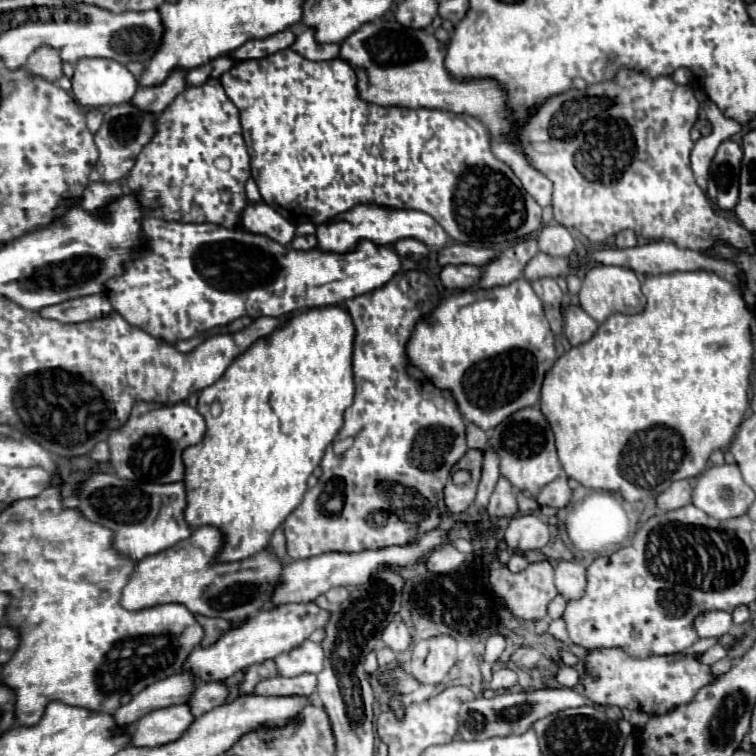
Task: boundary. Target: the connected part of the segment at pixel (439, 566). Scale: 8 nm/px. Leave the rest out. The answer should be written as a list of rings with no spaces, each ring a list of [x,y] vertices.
[[[443,544],[439,546],[439,550],[433,550],[427,560],[425,566],[431,572],[439,572],[439,574],[447,574],[451,570],[455,570],[459,564],[465,562],[465,556],[461,552],[457,552],[451,544]]]

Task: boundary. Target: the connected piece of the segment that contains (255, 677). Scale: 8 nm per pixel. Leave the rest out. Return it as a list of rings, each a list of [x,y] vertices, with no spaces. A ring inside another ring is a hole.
[[[267,660],[267,662],[261,662],[261,664],[253,664],[245,670],[243,674],[243,680],[239,684],[239,692],[241,694],[255,694],[255,686],[263,680],[263,678],[269,678],[269,676],[277,676],[277,670],[275,670],[275,662],[273,660]]]

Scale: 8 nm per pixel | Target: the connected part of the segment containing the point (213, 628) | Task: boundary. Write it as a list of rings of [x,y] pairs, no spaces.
[[[197,616],[197,622],[203,626],[203,640],[201,646],[211,646],[223,632],[227,632],[231,628],[231,622],[223,620],[223,618],[205,618],[205,616]]]

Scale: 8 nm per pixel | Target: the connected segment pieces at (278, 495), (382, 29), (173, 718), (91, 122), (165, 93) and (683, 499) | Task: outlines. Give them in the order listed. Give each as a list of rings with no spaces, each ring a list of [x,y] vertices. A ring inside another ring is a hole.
[[[323,306],[323,308],[315,308],[309,310],[305,314],[297,314],[293,318],[287,320],[287,324],[283,324],[283,328],[275,330],[271,336],[257,340],[247,352],[243,352],[239,358],[235,358],[235,362],[225,370],[225,374],[211,384],[209,388],[205,388],[199,394],[199,404],[197,410],[199,414],[205,418],[207,422],[207,432],[203,436],[203,440],[195,446],[189,446],[183,450],[183,464],[185,464],[185,486],[187,486],[187,506],[185,506],[185,520],[191,528],[197,526],[215,526],[223,532],[223,548],[217,554],[217,562],[235,562],[235,560],[245,560],[265,548],[269,548],[271,544],[271,534],[285,522],[285,518],[303,502],[303,494],[307,490],[307,478],[311,476],[311,472],[315,470],[315,466],[321,462],[323,452],[327,448],[327,444],[337,436],[339,428],[343,426],[343,412],[345,408],[349,408],[349,404],[353,402],[353,370],[351,370],[351,356],[353,356],[353,336],[355,336],[355,328],[353,322],[349,318],[349,314],[345,312],[345,308],[341,306]],[[213,404],[219,404],[219,414],[213,416]]]
[[[377,20],[363,30],[355,30],[351,38],[345,38],[339,44],[339,58],[349,62],[355,68],[357,74],[357,86],[359,86],[359,98],[371,104],[379,106],[403,106],[403,108],[437,108],[437,110],[449,110],[455,114],[469,114],[477,120],[481,120],[495,138],[507,134],[511,130],[511,124],[507,120],[507,98],[503,88],[493,80],[455,80],[447,74],[443,66],[445,58],[445,44],[441,44],[431,32],[427,30],[415,30],[401,26],[395,20]]]
[[[187,704],[167,706],[161,710],[153,710],[145,714],[139,722],[135,722],[129,738],[133,746],[139,748],[153,748],[167,742],[177,740],[193,722]]]
[[[89,110],[87,112],[87,128],[91,130],[91,134],[95,134],[101,124],[103,124],[103,112],[101,110]]]
[[[177,70],[169,74],[169,78],[155,88],[139,88],[135,96],[131,98],[133,106],[139,106],[139,110],[149,112],[149,114],[161,114],[177,94],[185,90],[185,72]]]
[[[687,480],[673,482],[663,494],[657,496],[657,508],[661,512],[677,510],[677,508],[683,508],[687,504],[691,504],[691,486]]]

